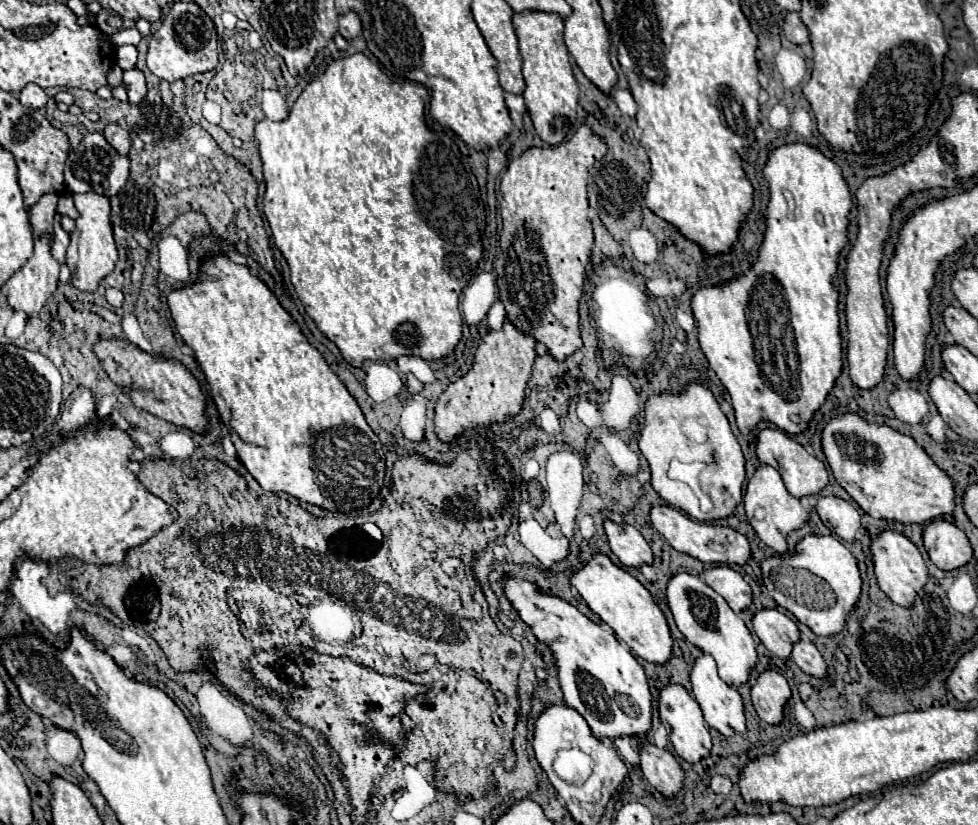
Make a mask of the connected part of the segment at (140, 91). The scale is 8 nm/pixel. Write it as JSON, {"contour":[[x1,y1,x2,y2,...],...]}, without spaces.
{"contour":[[138,67,124,71,122,81,124,81,124,87,128,91,128,101,140,103,146,97,146,79]]}

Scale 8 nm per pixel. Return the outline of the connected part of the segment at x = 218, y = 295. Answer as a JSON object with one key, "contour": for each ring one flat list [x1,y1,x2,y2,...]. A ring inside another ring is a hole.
{"contour":[[214,255,214,257,206,257,204,263,200,265,200,273,196,277,196,281,186,283,180,289,172,289,168,293,168,305,170,305,170,313,174,319,174,325,180,333,180,337,184,339,184,343,194,351,196,361,200,363,206,381,210,385,210,395,216,403,216,409,220,413,222,423,226,423,230,427,230,437,232,443,236,447,238,459,244,463,244,467,248,469,248,473,260,483,260,487,264,491,272,491,272,493,290,493,300,501,324,507,328,511,338,511,338,513,350,513,356,511,364,505,368,505,380,491,382,483,384,483,384,447,380,443,380,439,376,437,376,433,370,429,370,425,366,423,356,399,348,393,348,389,342,385,342,381,338,379,338,375,330,369,330,365,326,363,326,359,322,357,322,353,318,353,318,349,314,349,304,333,300,331,298,323,290,317,290,313,278,303,276,295,258,279,250,273,248,265,238,265,232,259,228,259,226,255]]}

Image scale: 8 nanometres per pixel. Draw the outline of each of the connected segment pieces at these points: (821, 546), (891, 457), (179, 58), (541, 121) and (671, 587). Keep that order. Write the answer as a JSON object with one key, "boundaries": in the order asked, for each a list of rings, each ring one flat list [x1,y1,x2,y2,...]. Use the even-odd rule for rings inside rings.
{"boundaries":[[[806,535,796,543,792,555,764,557,760,569,768,595,816,635,838,633,862,591,856,559,832,535]],[[842,413,824,425,822,449,836,483,870,517,928,523,954,509,952,479,910,435,898,433,888,425,868,423,856,413]],[[178,1,164,17,162,27,152,35,148,43,148,69,170,83,186,79,190,75,206,73,218,65,218,33,214,21,194,1]],[[520,11,514,13,514,29,520,43,520,53,524,57,524,99,526,109,532,117,532,123,542,137,542,141,550,145,558,145,564,141,576,121,576,105,578,105,578,85,572,75,570,55,564,45,564,21,556,13,544,11]],[[676,573,668,581,666,597,678,629,690,643,694,643,704,653,710,653,716,659,718,675,728,685,734,687,746,683,750,677,750,669,758,663,756,645,748,627,728,607,728,603,712,587,708,587,698,575,690,575,690,573]]]}

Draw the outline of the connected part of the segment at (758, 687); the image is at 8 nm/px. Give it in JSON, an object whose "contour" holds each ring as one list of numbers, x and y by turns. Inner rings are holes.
{"contour":[[764,671,756,679,752,687,752,703,756,713,766,721,766,723,780,723,782,721,782,711,784,703,790,699,790,687,784,679,782,673,778,671]]}

